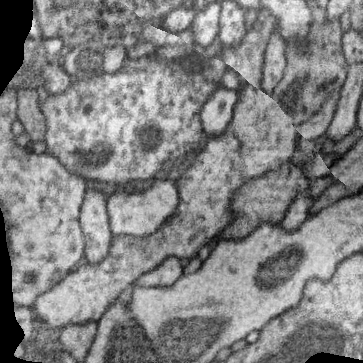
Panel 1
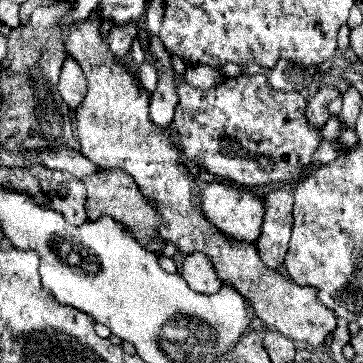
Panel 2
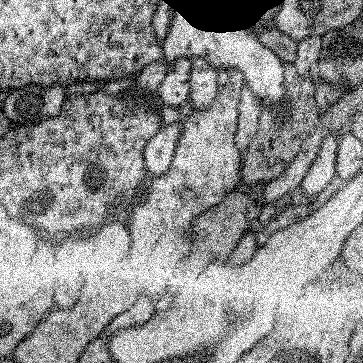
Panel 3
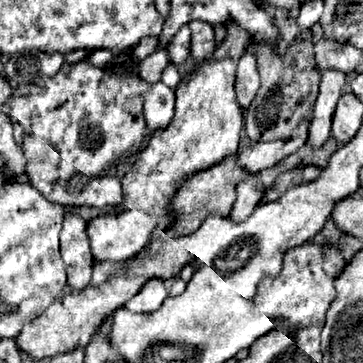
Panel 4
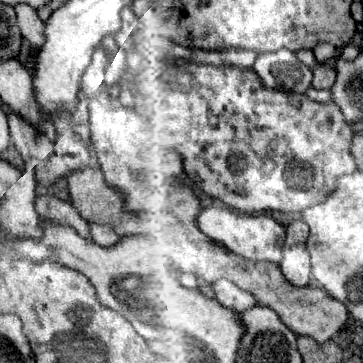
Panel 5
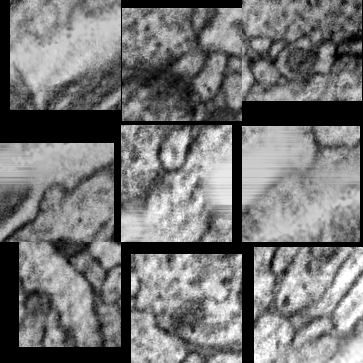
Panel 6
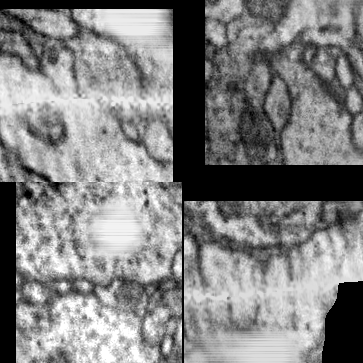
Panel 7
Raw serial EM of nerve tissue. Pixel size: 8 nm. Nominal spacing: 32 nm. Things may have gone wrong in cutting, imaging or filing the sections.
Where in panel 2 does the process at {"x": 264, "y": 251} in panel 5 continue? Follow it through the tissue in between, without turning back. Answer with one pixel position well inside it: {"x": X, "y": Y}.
{"x": 232, "y": 211}

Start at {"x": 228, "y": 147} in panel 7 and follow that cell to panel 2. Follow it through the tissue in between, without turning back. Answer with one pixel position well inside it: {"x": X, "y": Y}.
{"x": 31, "y": 115}

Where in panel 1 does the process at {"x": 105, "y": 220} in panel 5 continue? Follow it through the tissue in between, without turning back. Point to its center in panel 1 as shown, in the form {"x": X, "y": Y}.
{"x": 265, "y": 199}

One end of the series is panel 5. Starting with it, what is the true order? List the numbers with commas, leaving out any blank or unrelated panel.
5, 6, 3, 1, 4, 7, 2

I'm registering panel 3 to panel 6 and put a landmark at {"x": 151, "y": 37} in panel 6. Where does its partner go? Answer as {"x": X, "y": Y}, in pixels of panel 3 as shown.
{"x": 115, "y": 44}

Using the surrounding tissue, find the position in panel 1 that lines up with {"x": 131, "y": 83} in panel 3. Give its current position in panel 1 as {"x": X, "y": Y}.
{"x": 161, "y": 21}

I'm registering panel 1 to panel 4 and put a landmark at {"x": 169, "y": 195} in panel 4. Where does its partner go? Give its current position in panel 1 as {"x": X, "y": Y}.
{"x": 221, "y": 198}

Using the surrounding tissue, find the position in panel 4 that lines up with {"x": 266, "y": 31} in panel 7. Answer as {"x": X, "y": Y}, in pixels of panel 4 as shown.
{"x": 261, "y": 7}

